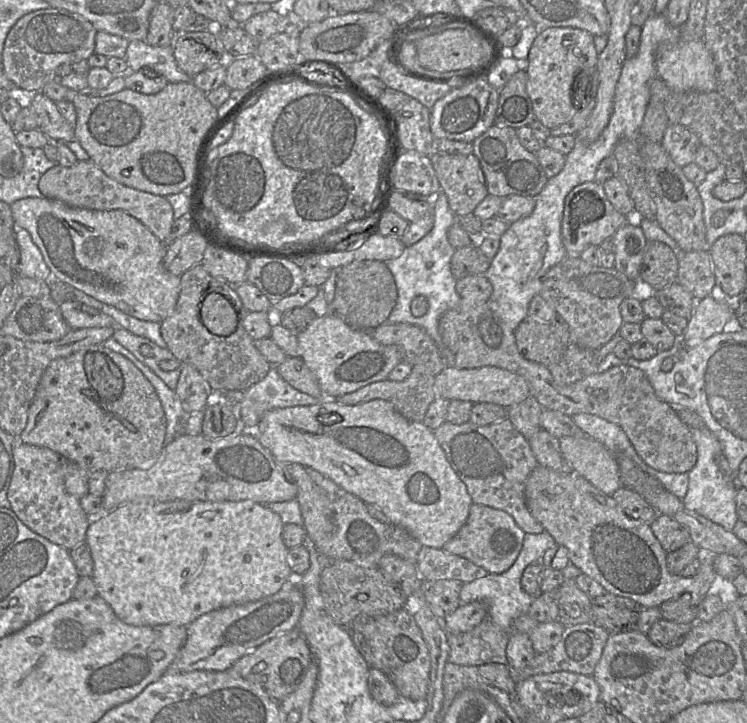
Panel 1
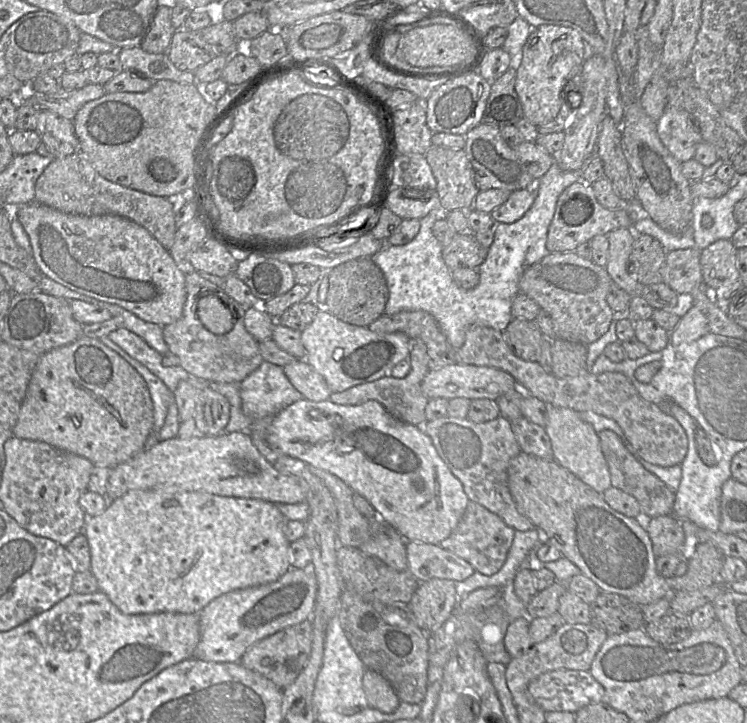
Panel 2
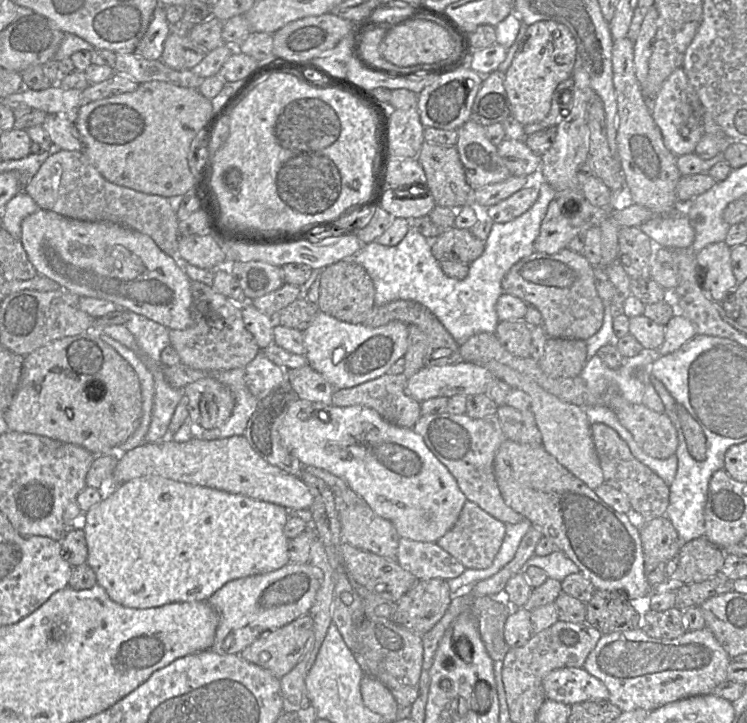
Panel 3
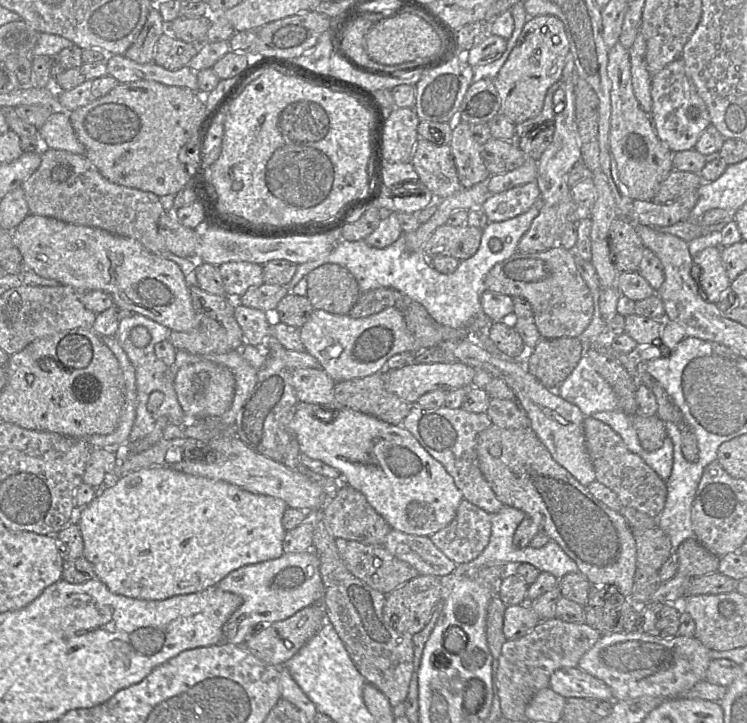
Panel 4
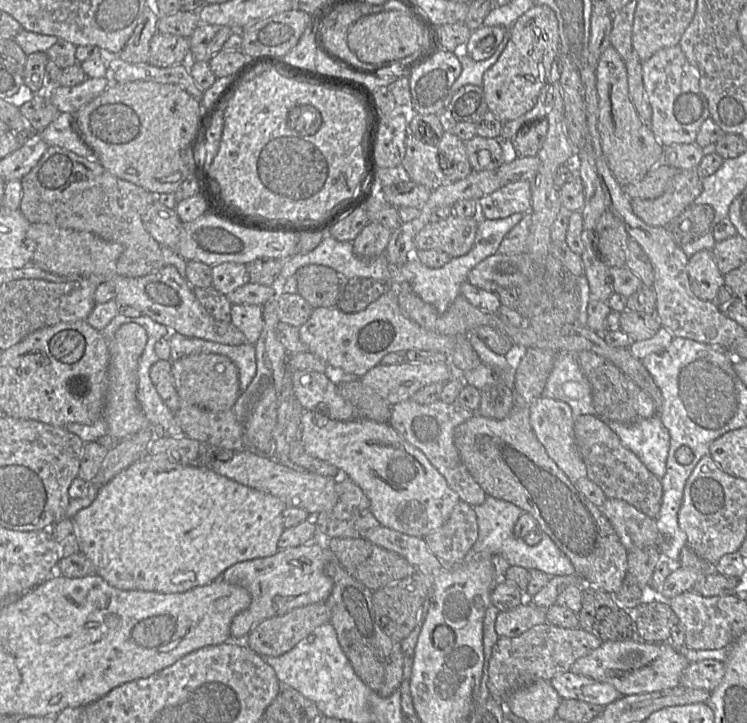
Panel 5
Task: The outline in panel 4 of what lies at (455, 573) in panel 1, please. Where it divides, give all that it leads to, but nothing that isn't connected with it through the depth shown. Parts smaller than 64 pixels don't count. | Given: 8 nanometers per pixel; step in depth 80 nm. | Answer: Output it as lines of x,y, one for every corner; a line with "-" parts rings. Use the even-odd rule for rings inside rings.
392,529
386,536
383,547
413,567
418,576
442,578
452,574
457,567
429,537
413,536

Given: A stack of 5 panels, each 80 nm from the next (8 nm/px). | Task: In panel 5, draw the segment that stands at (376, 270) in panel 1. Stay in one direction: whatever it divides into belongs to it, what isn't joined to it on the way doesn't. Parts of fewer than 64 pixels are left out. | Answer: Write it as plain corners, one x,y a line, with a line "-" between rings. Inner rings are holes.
309,264
300,267
295,275
297,291
313,308
335,307
343,288
343,277
334,269

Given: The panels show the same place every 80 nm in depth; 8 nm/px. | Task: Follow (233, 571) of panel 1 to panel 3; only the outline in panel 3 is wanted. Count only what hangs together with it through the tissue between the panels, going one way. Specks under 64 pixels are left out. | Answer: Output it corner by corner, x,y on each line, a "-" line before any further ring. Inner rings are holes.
145,476
123,483
114,491
105,494
99,503
83,512
80,525
84,531
88,548
86,563
95,572
97,584
105,589
114,602
128,608
145,609
173,602
205,601
231,580
269,573
290,563
287,548
288,538
284,534
284,526
289,513
288,509
280,505
256,500
244,495
186,484
162,476

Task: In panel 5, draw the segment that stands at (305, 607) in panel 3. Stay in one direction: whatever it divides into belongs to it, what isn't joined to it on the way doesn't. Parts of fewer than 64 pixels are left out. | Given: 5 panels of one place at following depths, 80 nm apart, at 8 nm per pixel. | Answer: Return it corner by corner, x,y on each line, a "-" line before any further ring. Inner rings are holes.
321,541
279,550
275,555
237,563
220,577
222,580
245,588
251,595
249,608
237,614
231,623
231,640
244,641
260,622
283,616
290,611
311,604
323,603
329,598
333,581
325,573
330,550

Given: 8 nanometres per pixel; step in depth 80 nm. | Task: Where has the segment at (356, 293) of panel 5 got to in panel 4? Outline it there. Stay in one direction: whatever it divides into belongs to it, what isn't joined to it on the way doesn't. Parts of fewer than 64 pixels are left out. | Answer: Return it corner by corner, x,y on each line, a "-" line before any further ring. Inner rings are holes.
386,287
363,293
349,315
354,318
364,318
379,313
388,307
394,307
402,314
414,313
423,324
436,323
420,303
395,289

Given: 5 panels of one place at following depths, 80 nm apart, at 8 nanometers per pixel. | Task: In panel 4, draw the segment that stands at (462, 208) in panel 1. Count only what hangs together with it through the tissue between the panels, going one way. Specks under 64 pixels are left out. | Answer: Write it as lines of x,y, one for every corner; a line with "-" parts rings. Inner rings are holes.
419,138
410,160
423,184
434,198
446,198
463,187
459,182
449,145
436,145

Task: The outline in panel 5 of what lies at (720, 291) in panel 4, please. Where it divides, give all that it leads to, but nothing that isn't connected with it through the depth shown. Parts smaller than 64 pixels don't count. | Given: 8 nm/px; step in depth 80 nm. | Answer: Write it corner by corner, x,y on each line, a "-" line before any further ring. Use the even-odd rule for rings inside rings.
700,250
692,255
687,265
693,293
703,301
716,301
724,288
724,275
720,272
711,250

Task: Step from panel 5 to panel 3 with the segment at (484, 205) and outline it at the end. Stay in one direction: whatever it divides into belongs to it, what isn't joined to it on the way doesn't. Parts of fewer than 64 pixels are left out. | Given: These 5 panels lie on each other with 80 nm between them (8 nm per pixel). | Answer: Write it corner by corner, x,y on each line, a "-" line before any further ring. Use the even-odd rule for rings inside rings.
537,180
523,187
505,200
486,209
487,215
493,223
506,223
514,220
536,202
539,195

